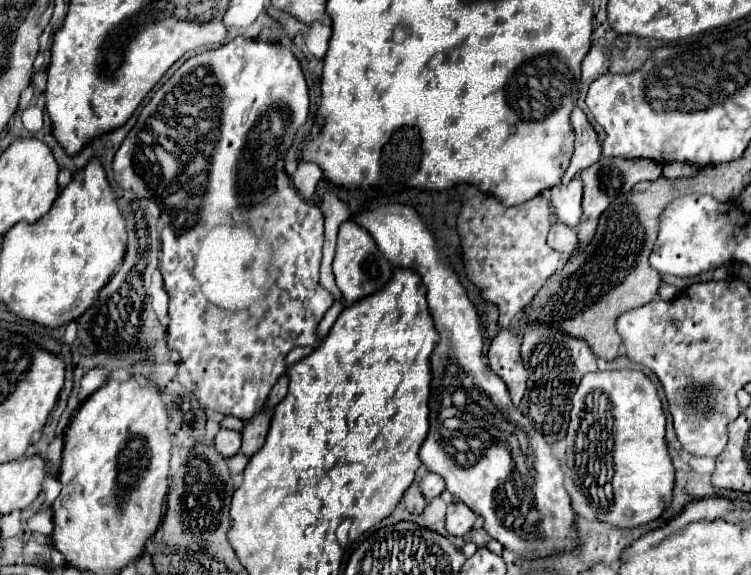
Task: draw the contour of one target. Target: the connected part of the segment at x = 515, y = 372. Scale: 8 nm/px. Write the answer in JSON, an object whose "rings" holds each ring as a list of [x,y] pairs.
{"rings":[[[501,330],[493,338],[491,348],[487,352],[489,368],[507,384],[507,390],[515,406],[519,406],[527,382],[527,370],[521,362],[519,346],[521,346],[521,336],[517,336],[511,330]]]}

